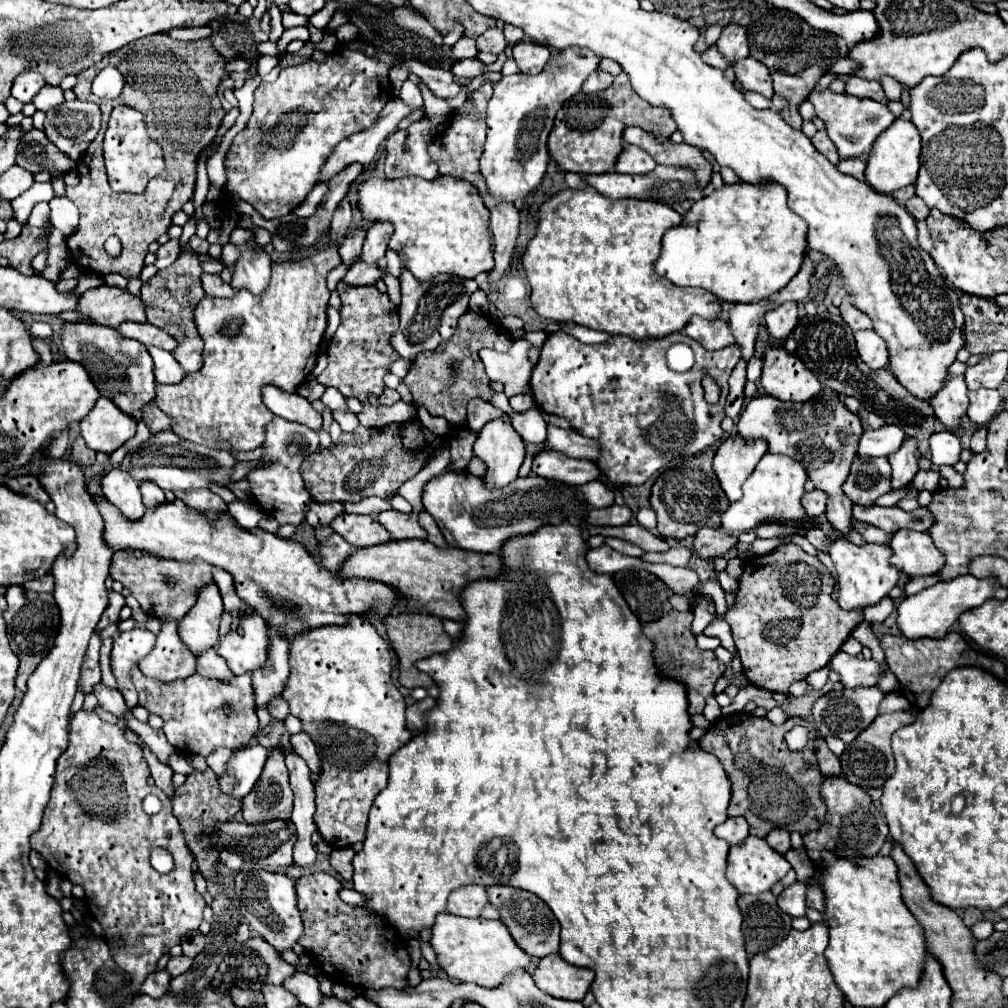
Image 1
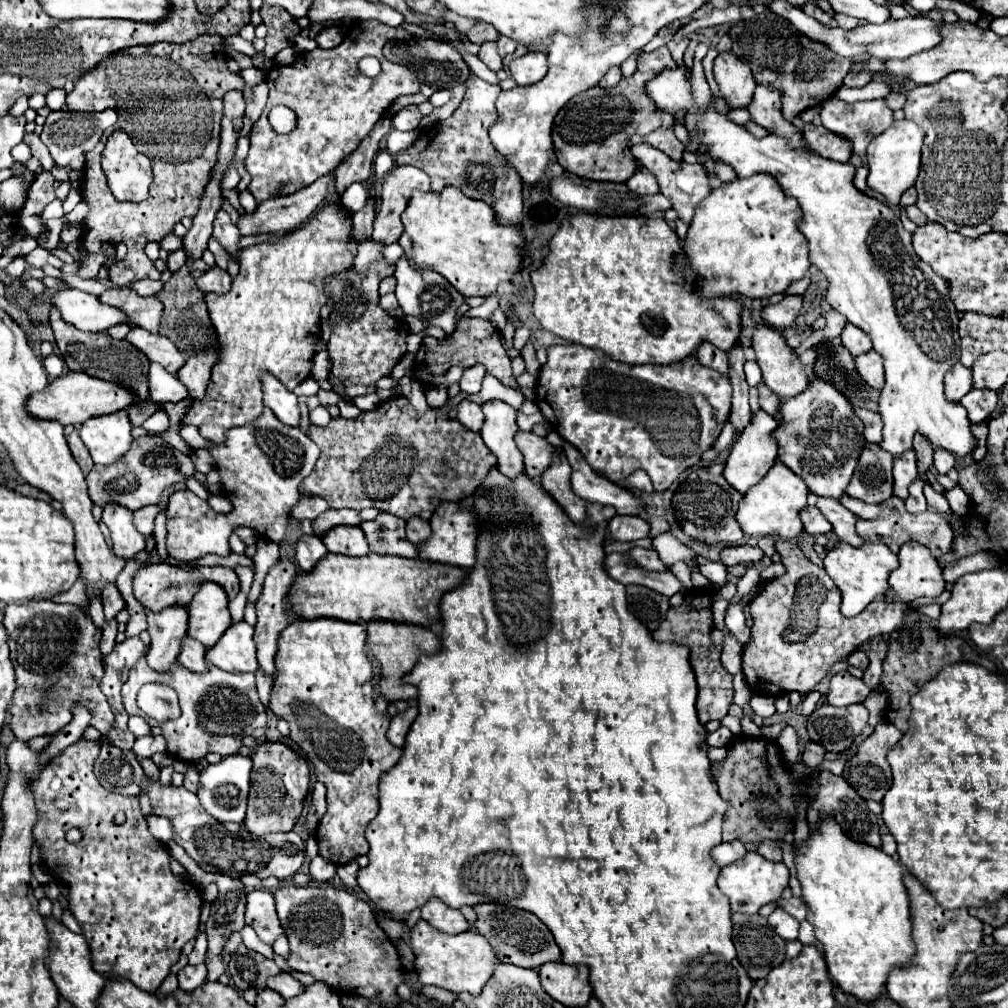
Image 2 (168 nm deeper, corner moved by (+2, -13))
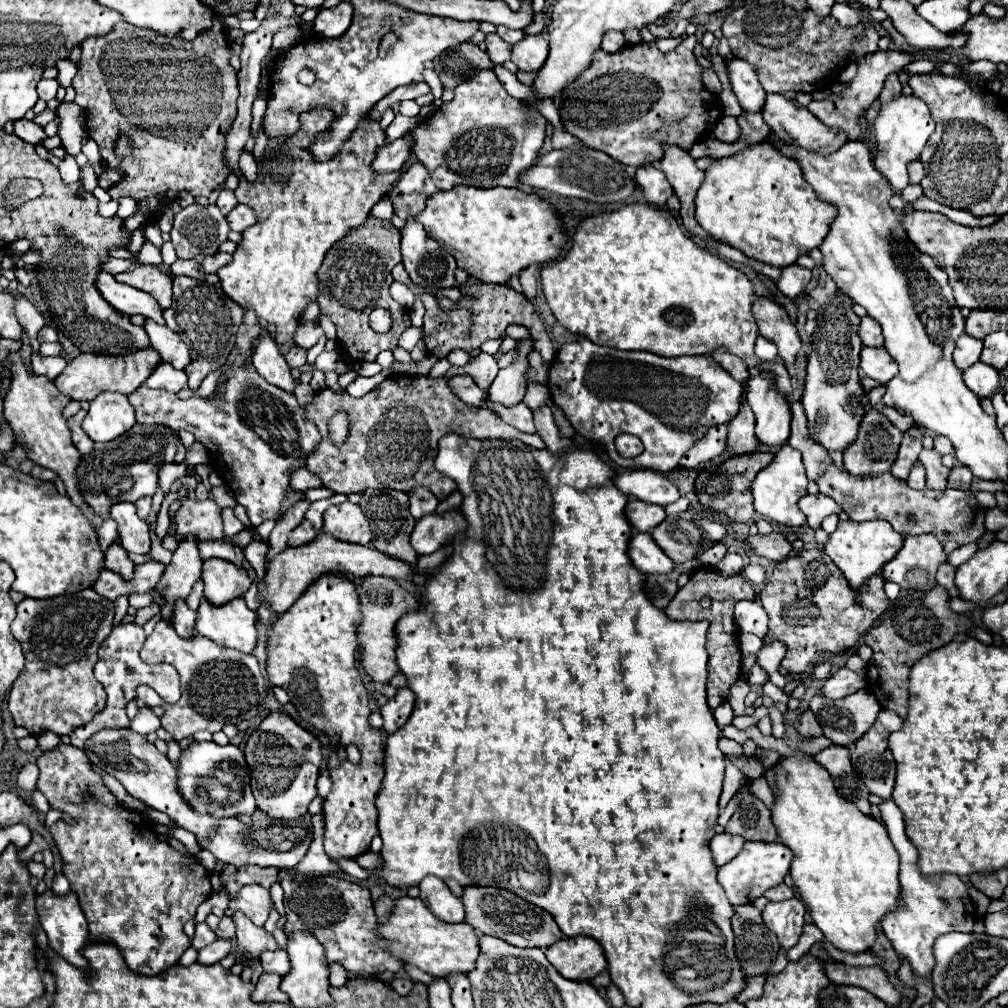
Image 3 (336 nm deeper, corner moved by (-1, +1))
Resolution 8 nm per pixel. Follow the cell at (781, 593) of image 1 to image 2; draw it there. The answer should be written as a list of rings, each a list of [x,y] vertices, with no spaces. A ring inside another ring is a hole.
[[[777,540],[777,552],[781,554],[787,572],[781,578],[765,582],[763,590],[751,602],[753,640],[749,646],[745,646],[745,652],[743,652],[743,672],[755,694],[781,696],[793,690],[801,694],[809,694],[829,674],[831,666],[845,658],[845,654],[855,652],[863,642],[871,640],[873,636],[891,634],[893,630],[901,628],[907,604],[885,602],[885,596],[881,596],[881,598],[875,598],[859,616],[845,618],[839,610],[841,592],[837,590],[837,586],[821,566],[815,566],[801,552],[801,548],[789,540]]]

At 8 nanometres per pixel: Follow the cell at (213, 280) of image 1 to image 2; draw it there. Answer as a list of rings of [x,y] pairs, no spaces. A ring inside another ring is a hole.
[[[211,268],[207,270],[201,278],[197,278],[197,288],[205,294],[209,292],[215,292],[215,294],[225,294],[229,292],[231,288],[231,276],[227,270],[221,270],[221,268]]]

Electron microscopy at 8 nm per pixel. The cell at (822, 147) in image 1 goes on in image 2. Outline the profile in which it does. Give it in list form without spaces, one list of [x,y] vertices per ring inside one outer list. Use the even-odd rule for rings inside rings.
[[[807,122],[803,126],[803,136],[809,142],[811,150],[815,150],[823,158],[837,162],[847,162],[851,158],[849,142],[845,142],[845,138],[837,138],[837,134],[825,130],[823,126],[815,126],[813,122]]]

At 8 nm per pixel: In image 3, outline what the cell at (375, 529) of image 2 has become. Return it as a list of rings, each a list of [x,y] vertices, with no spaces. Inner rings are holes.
[[[388,490],[388,492],[366,492],[364,500],[360,502],[360,508],[364,512],[364,516],[370,522],[370,528],[374,532],[374,540],[372,546],[388,556],[400,558],[404,562],[416,564],[418,554],[410,544],[410,534],[416,526],[416,520],[412,518],[410,510],[408,510],[408,494],[404,492],[396,492],[396,490]]]

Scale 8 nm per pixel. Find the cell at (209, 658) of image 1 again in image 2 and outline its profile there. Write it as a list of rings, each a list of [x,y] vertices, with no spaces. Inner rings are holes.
[[[183,638],[181,644],[181,654],[179,654],[179,662],[185,664],[189,670],[193,672],[203,672],[207,668],[207,660],[205,660],[205,646],[201,646],[201,642],[193,642],[193,638]]]

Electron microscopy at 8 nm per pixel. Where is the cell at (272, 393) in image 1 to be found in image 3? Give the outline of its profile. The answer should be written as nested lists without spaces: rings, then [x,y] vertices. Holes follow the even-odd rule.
[[[262,332],[260,344],[258,344],[258,348],[254,350],[254,356],[252,356],[252,364],[264,380],[282,388],[284,392],[290,392],[290,394],[294,392],[296,380],[290,374],[290,366],[286,364],[284,356],[280,354],[276,342],[268,336],[268,332]]]

